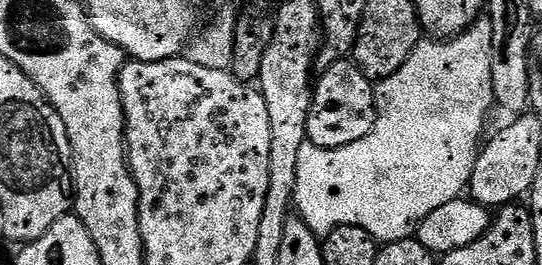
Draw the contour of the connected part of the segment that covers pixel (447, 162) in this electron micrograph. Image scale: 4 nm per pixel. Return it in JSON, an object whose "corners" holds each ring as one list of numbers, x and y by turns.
{"corners":[[488,18,474,21,472,25,458,36,445,39,441,42,436,38,421,39,420,45,406,58,406,62,390,78,379,81,376,89,376,125,366,138,354,142,345,148,329,150,319,148,313,144,304,143,302,151,298,153,298,186,294,186,294,208,299,219,304,220,315,236,327,238,337,228,360,228,363,232,369,232,381,245,396,244,399,240,407,240,417,231,422,221,435,216,440,208,448,203,454,203,465,195,471,182,472,171,476,160,479,158,482,141,485,139,484,127,488,124,488,115,494,111,494,90,491,82,491,58,492,43,494,42,494,30]]}

